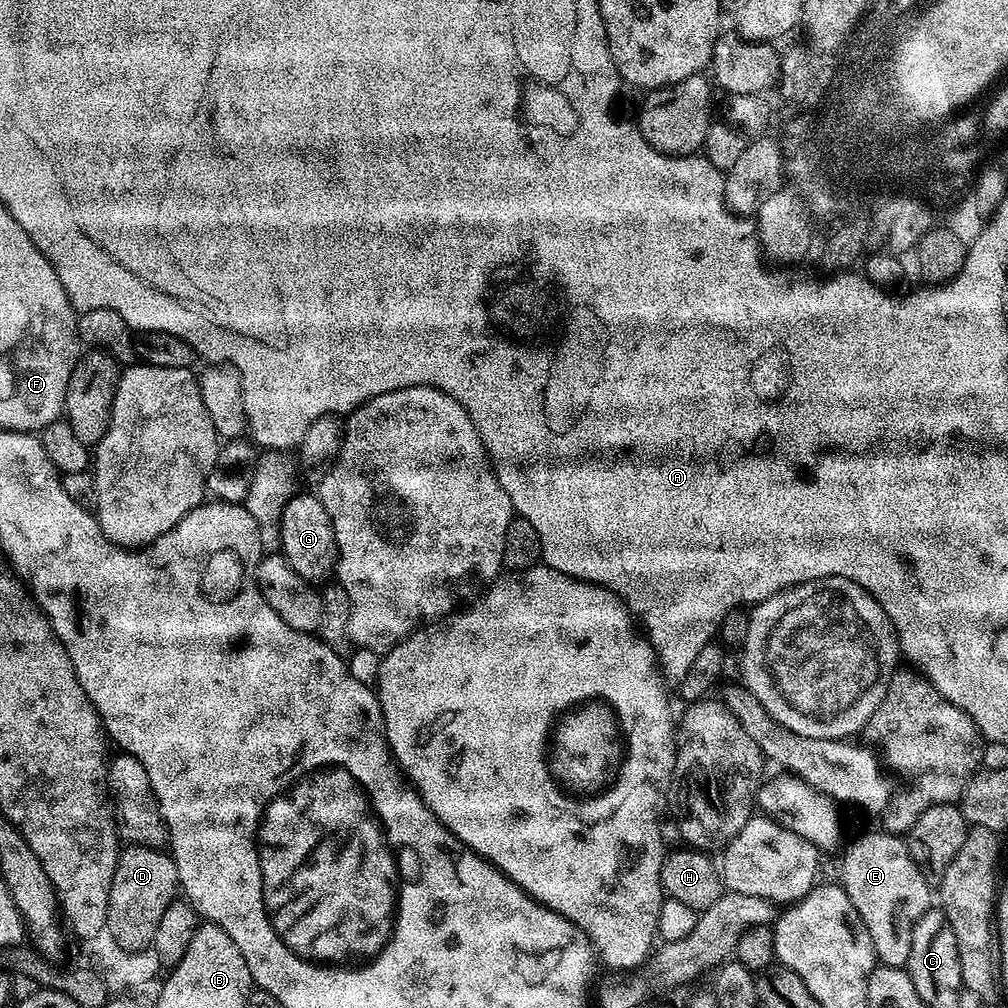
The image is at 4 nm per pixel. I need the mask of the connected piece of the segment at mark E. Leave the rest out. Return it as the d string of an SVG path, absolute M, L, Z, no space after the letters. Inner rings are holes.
M883 830L858 837L844 854L838 880L870 934L877 961L886 968L904 968L910 958L914 926L934 904L930 881L910 858L907 843Z

